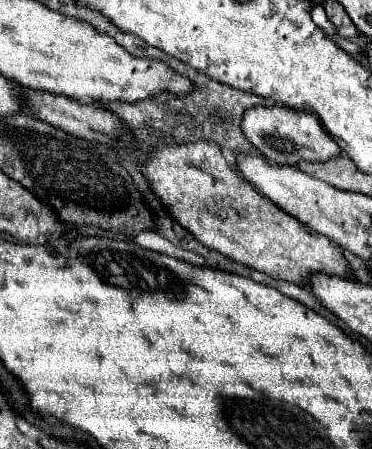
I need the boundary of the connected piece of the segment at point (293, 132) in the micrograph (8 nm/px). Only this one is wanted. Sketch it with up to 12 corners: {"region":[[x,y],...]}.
{"region":[[247,108],[241,130],[275,164],[325,162],[341,148],[307,112]]}

